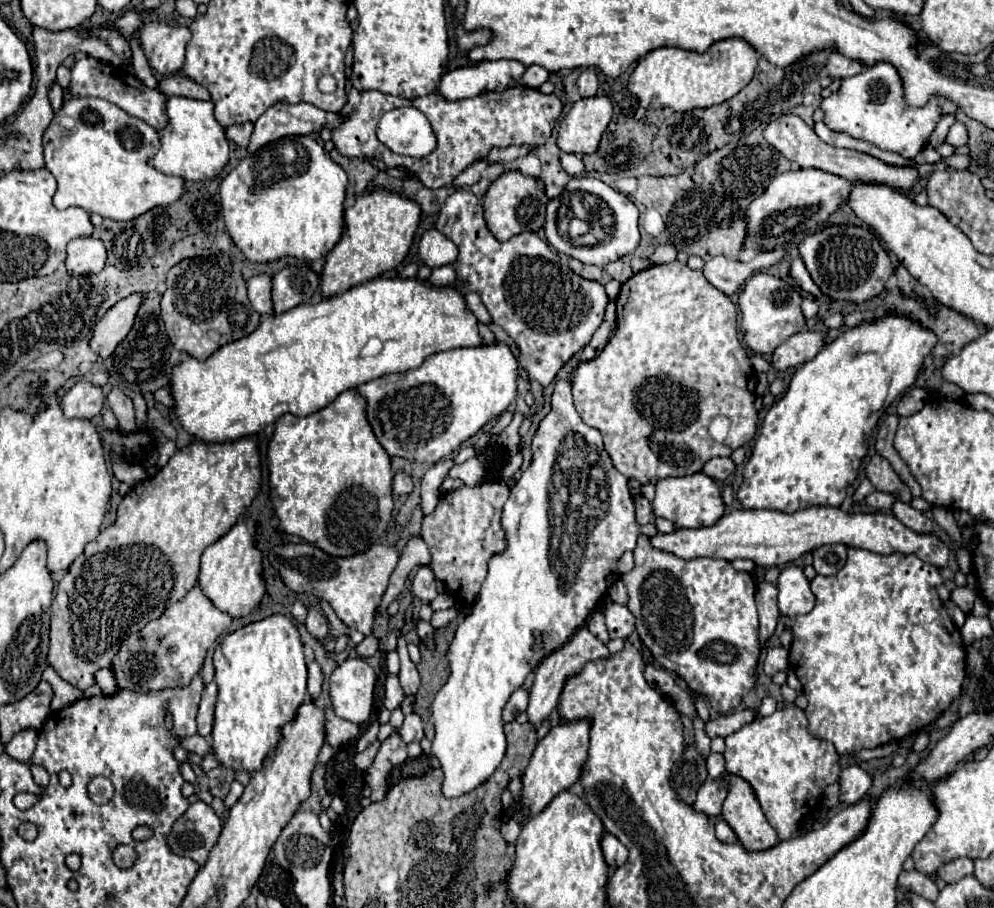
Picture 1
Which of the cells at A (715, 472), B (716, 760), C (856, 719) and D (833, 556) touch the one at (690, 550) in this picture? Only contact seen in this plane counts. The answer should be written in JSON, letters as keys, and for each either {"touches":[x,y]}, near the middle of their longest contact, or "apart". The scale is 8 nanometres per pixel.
{"A":"apart","B":"apart","C":{"touches":[895,552]},"D":{"touches":[831,543]}}

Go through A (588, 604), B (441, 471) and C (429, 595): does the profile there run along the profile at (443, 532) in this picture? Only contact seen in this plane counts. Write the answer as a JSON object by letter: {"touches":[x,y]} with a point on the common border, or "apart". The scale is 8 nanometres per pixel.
{"A":{"touches":[496,554]},"B":{"touches":[435,505]},"C":{"touches":[432,571]}}

